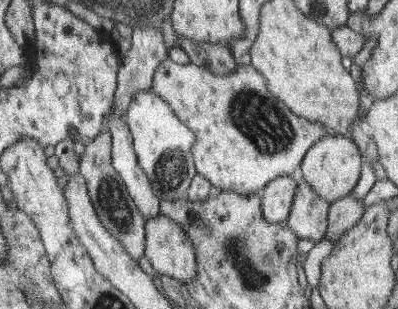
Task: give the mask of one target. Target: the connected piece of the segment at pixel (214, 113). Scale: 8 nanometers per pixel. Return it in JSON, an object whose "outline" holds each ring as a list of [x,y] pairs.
{"outline":[[[167,56],[167,58],[165,58],[156,69],[151,90],[153,90],[157,96],[161,96],[165,102],[169,102],[171,108],[173,108],[173,112],[177,114],[177,118],[179,118],[179,120],[181,120],[181,122],[183,122],[183,124],[185,124],[185,126],[191,129],[193,134],[195,134],[196,138],[195,142],[193,142],[191,152],[196,172],[207,178],[207,180],[211,182],[215,191],[232,191],[237,194],[244,193],[248,196],[252,193],[261,192],[263,188],[269,185],[271,181],[275,180],[275,178],[281,175],[291,175],[295,168],[299,168],[306,153],[309,152],[309,150],[319,140],[322,140],[323,137],[328,136],[329,134],[336,134],[335,130],[329,131],[329,128],[325,128],[323,124],[319,124],[319,122],[309,122],[307,118],[301,118],[301,116],[295,114],[294,111],[289,110],[284,102],[280,102],[278,98],[275,98],[275,95],[269,90],[269,88],[267,88],[267,85],[266,76],[262,76],[251,64],[245,63],[239,63],[238,68],[232,74],[223,76],[213,75],[205,69],[205,65],[191,62],[183,65],[173,62],[173,60]]]}

